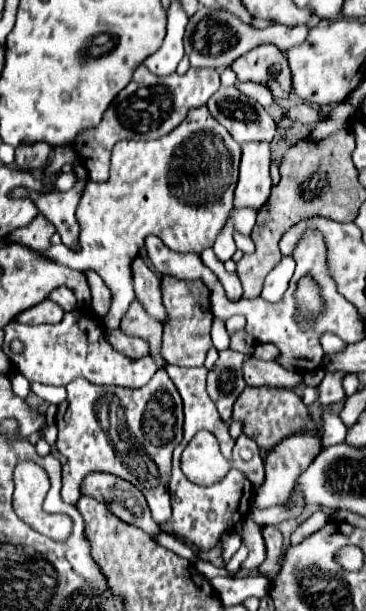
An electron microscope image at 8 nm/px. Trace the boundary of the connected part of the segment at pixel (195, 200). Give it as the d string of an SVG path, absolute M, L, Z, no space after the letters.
M193 108L187 118L167 136L149 142L125 140L117 142L111 156L111 178L105 184L89 182L81 202L77 206L77 222L81 226L79 240L81 252L51 252L45 256L53 258L73 270L95 270L105 286L111 292L111 308L103 318L107 328L117 328L121 316L129 308L129 302L135 298L131 284L131 260L139 252L147 234L159 236L165 246L175 252L195 252L201 254L205 248L211 248L217 234L227 224L229 212L233 210L233 190L237 184L237 166L241 158L241 148L227 134L219 122L213 122L211 114L203 108Z

